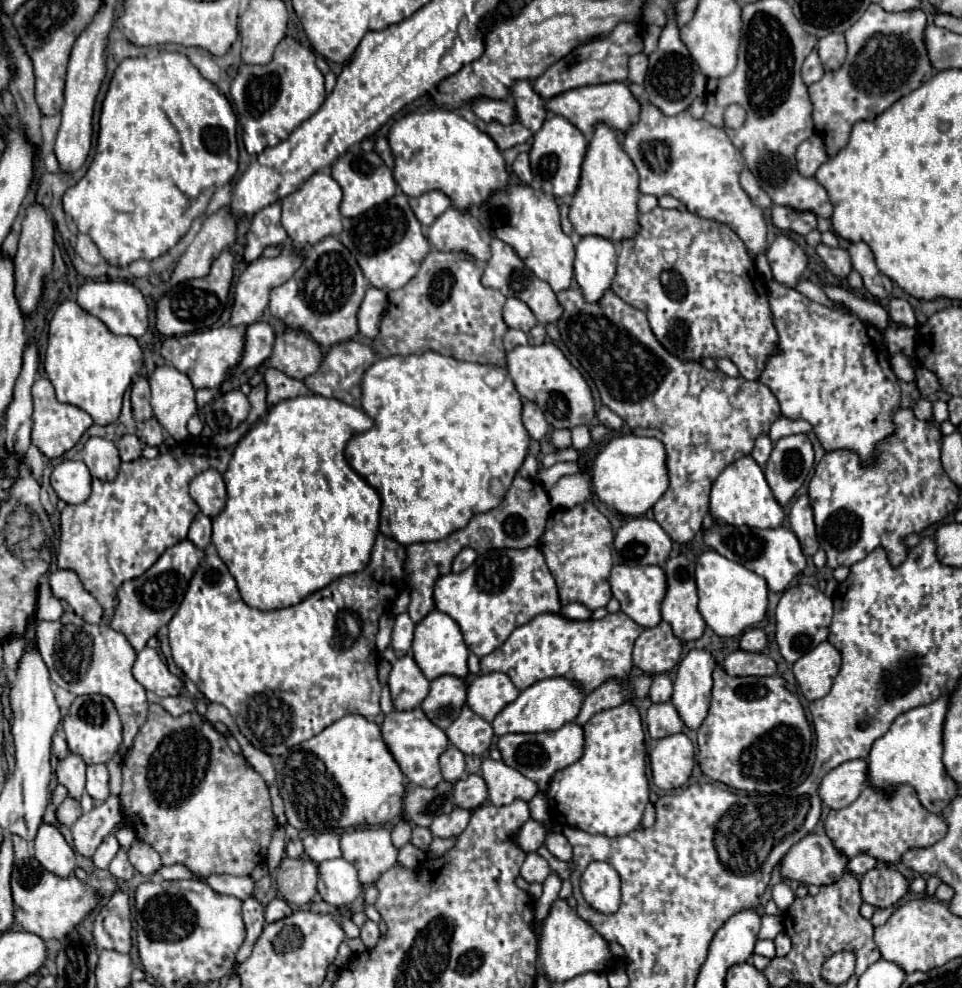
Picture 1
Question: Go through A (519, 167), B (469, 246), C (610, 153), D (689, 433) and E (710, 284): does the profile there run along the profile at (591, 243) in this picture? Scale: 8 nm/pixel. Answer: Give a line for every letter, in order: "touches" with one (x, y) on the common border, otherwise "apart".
A: apart
B: apart
C: touches (599, 235)
D: touches (587, 300)
E: touches (615, 266)

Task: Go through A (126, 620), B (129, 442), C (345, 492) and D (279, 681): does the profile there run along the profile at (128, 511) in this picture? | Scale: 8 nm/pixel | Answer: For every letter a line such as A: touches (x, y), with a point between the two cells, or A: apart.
A: touches (140, 575)
B: touches (130, 460)
C: touches (228, 462)
D: apart

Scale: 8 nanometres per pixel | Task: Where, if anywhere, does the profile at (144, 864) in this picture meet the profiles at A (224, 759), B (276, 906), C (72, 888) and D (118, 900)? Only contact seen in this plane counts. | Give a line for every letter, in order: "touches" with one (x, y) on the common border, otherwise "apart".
A: touches (152, 848)
B: apart
C: apart
D: apart

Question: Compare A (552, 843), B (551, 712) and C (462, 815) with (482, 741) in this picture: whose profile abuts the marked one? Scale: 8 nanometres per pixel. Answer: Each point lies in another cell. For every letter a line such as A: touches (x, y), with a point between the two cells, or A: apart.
A: apart
B: touches (492, 728)
C: apart

